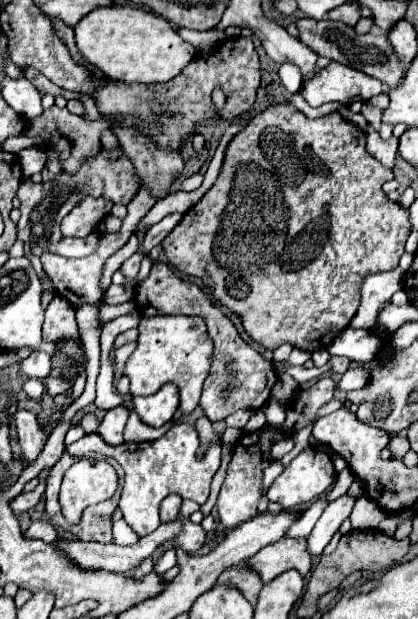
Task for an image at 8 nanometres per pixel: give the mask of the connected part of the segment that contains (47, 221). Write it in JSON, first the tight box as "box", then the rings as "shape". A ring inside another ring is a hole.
{"box":[17,151,139,249],"shape":[[[101,151],[95,159],[87,161],[75,175],[59,173],[55,183],[33,183],[31,179],[23,179],[21,187],[17,191],[17,197],[21,199],[21,219],[17,221],[17,239],[31,247],[47,249],[49,245],[57,243],[61,239],[59,223],[61,219],[75,207],[83,195],[95,195],[95,197],[109,197],[115,203],[127,203],[135,197],[139,189],[139,177],[135,175],[133,165],[129,165],[129,159],[123,151]]]}

